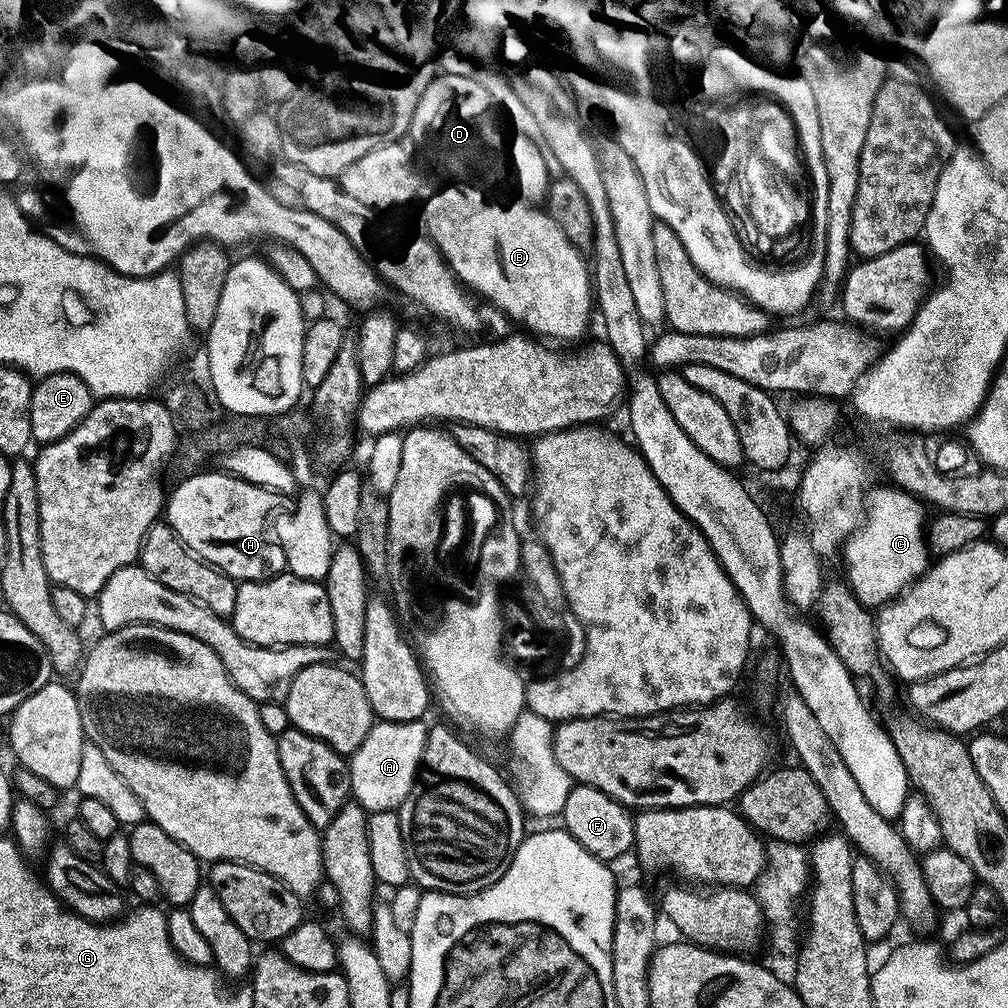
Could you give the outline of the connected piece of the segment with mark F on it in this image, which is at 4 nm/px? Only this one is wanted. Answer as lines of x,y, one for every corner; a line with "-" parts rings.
589,786
573,787
572,793
564,799
560,820
564,823
563,835
573,840
586,854
590,854
605,866
612,866
615,860
629,855
632,850
632,822
624,805

